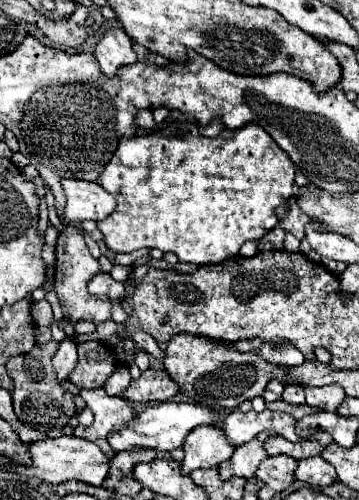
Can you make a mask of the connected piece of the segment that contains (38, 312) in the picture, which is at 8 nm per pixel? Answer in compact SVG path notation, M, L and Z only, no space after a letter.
M38 300L32 304L32 318L36 326L50 326L54 322L52 306L46 300Z

